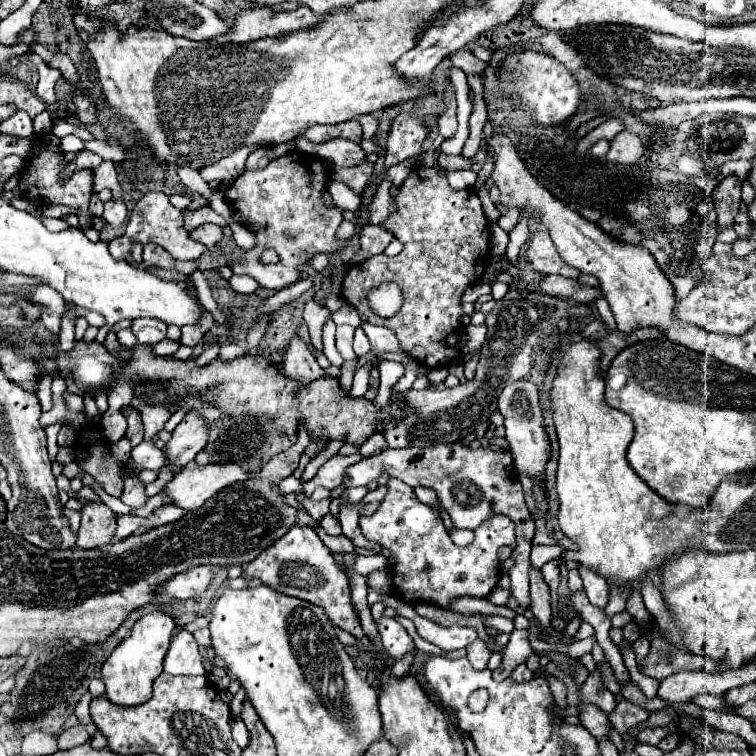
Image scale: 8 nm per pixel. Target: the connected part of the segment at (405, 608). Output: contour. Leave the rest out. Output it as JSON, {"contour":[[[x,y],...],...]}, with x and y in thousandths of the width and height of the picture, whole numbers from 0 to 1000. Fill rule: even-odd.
{"contour":[[[525,799],[522,804],[530,815],[544,817],[549,823],[549,831],[554,836],[557,844],[573,849],[575,854],[581,854],[586,862],[599,862],[607,857],[618,857],[618,852],[623,852],[631,844],[631,836],[626,831],[615,831],[615,828],[594,828],[586,831],[565,817],[557,817],[546,802],[541,799]]]}

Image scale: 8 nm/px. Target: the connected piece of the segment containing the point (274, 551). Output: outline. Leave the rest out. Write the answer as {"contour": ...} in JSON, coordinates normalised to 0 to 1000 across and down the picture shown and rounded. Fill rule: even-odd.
{"contour":[[[398,693],[385,696],[377,709],[372,709],[364,720],[358,720],[356,725],[351,725],[337,741],[332,741],[324,749],[324,759],[327,759],[327,765],[343,765],[348,772],[353,772],[356,778],[361,778],[361,780],[366,780],[372,786],[401,791],[401,794],[406,794],[411,799],[419,799],[419,802],[430,804],[433,815],[438,817],[438,823],[443,828],[448,828],[451,833],[459,833],[472,847],[478,847],[483,854],[488,854],[488,860],[496,862],[496,868],[499,868],[496,878],[501,884],[509,881],[509,868],[501,868],[504,860],[496,857],[485,847],[485,841],[478,833],[475,820],[467,812],[459,759],[440,743],[438,730],[422,714],[422,709],[419,709],[419,704],[414,698],[398,696]]]}

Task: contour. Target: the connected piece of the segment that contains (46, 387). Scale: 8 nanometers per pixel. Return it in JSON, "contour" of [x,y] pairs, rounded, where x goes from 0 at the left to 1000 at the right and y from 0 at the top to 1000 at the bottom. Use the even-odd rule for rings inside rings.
{"contour":[[[65,489],[65,492],[54,500],[54,505],[52,505],[52,511],[49,511],[49,524],[52,524],[52,529],[54,529],[54,540],[57,540],[57,542],[67,540],[67,503],[70,503],[70,492]]]}

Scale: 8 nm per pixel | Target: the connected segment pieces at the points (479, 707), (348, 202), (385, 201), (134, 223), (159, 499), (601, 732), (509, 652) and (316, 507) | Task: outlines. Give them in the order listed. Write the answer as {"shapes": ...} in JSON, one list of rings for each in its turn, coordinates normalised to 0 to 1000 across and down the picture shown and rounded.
{"shapes":[[[[643,911],[626,915],[620,923],[620,934],[627,942],[636,942],[647,927],[647,918]]],[[[435,238],[435,254],[440,259],[440,267],[446,275],[451,278],[464,278],[464,280],[472,280],[475,278],[475,259],[454,241],[443,241],[443,238]]],[[[504,241],[499,246],[499,254],[485,275],[485,286],[483,286],[485,296],[501,296],[501,294],[507,294],[507,288],[512,288],[512,283],[517,283],[522,278],[522,272],[517,270],[515,249],[517,249],[517,241]]],[[[192,254],[184,267],[181,267],[176,280],[171,286],[171,294],[165,299],[165,310],[149,315],[144,320],[144,333],[147,339],[155,344],[168,344],[173,339],[173,331],[176,331],[176,323],[210,323],[216,325],[231,344],[261,344],[274,328],[282,328],[295,307],[292,307],[292,299],[284,299],[284,296],[266,296],[261,304],[255,304],[253,310],[242,302],[242,291],[245,291],[245,280],[229,275],[224,267],[221,267],[221,259],[214,254]]],[[[212,651],[208,655],[198,657],[189,669],[179,672],[179,680],[184,684],[194,685],[208,672],[224,667],[226,667],[226,661],[224,661],[224,659],[218,659],[218,653],[213,653]]],[[[769,934],[769,958],[787,974],[803,976],[803,944],[798,944],[790,934]]],[[[679,833],[676,836],[676,844],[673,844],[673,852],[668,854],[668,862],[665,862],[665,873],[663,873],[663,881],[652,886],[652,899],[663,902],[668,897],[676,894],[676,889],[694,876],[694,870],[702,865],[702,854],[700,854],[700,841],[697,841],[697,833]]],[[[398,651],[398,653],[393,653],[393,661],[396,661],[396,664],[398,664],[398,667],[401,667],[401,669],[403,669],[406,677],[419,690],[423,690],[425,687],[433,679],[435,679],[435,669],[437,669],[437,665],[438,665],[437,659],[427,660],[425,663],[411,664],[411,661],[409,659],[406,659],[406,656],[403,656],[403,653],[401,653],[401,651]]]]}

